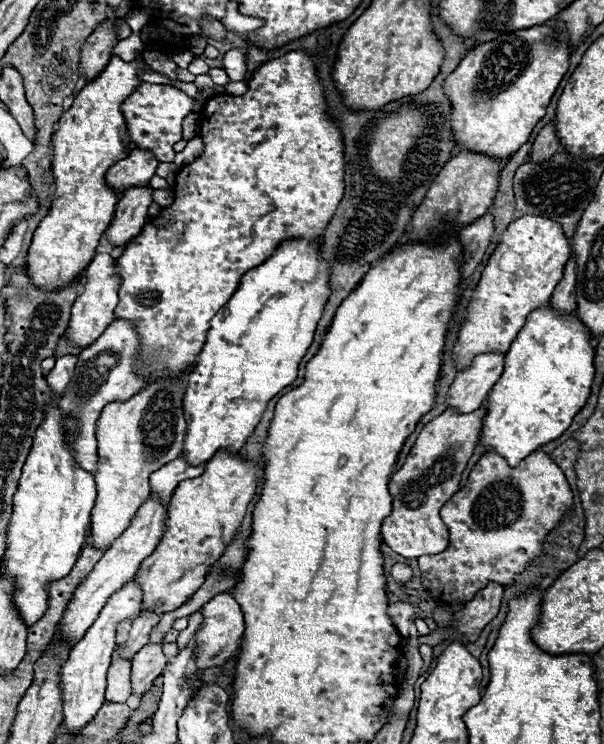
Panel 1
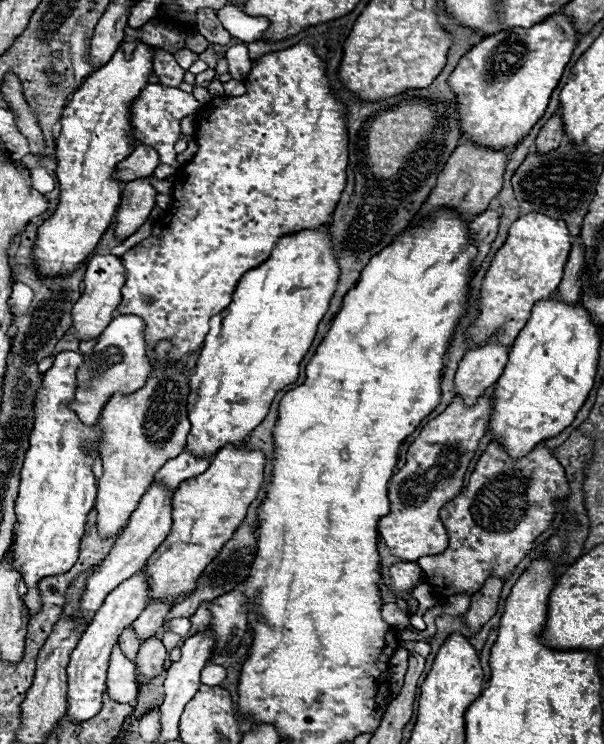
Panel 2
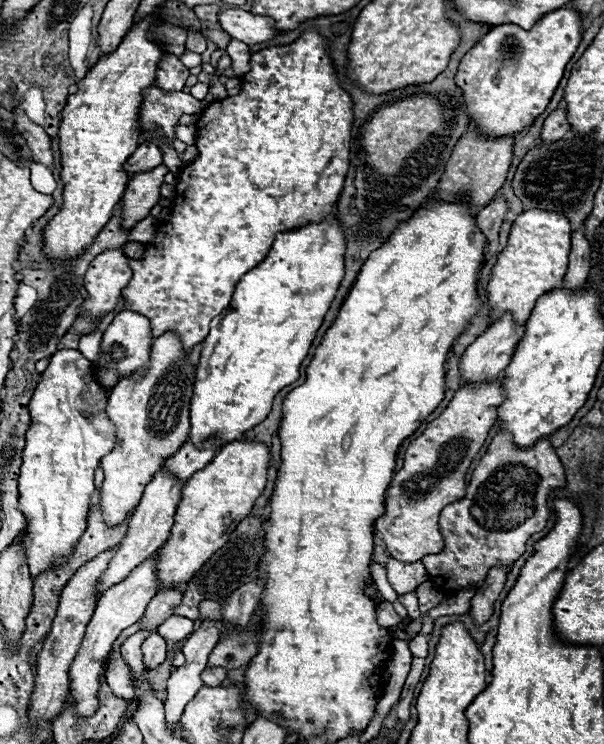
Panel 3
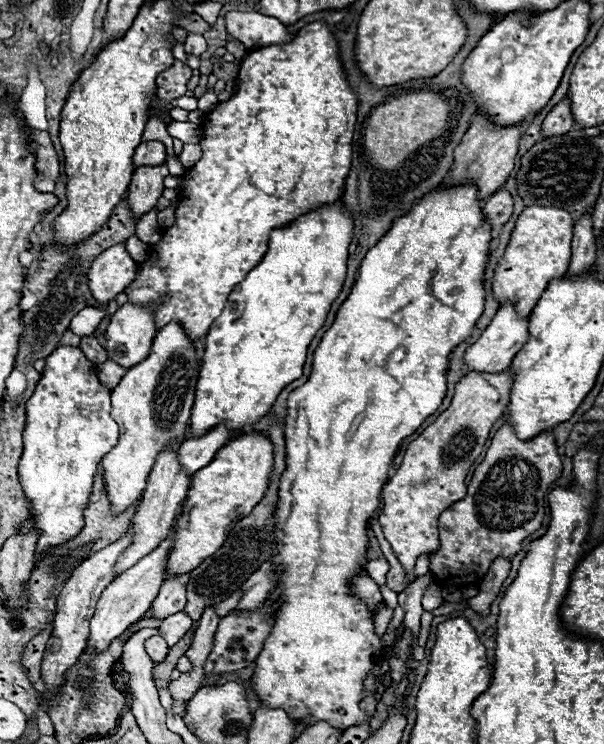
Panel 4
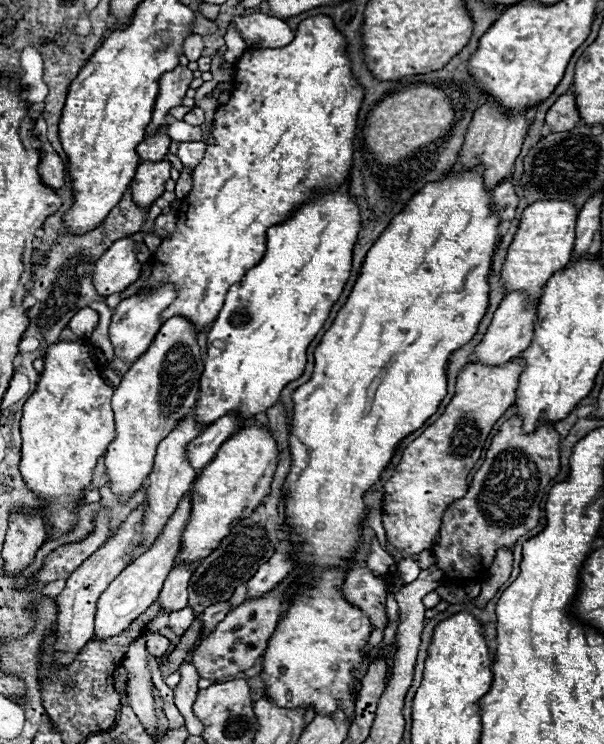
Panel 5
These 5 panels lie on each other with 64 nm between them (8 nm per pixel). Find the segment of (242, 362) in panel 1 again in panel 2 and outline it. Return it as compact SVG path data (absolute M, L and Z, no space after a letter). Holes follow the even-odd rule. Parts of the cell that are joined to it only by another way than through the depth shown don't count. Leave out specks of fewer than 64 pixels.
M328 226L282 236L270 258L240 278L230 306L220 312L220 332L218 316L212 316L210 332L196 362L196 374L190 378L188 416L192 430L188 434L186 448L192 454L212 456L226 444L240 446L244 438L266 418L276 392L298 380L298 366L312 346L318 322L324 318L330 298L336 292L338 278L340 266L336 262L334 240Z

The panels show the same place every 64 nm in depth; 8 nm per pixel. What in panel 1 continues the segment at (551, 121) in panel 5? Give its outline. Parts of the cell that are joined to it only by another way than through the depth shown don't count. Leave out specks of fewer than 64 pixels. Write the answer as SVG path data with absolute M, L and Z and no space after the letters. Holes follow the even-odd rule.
M550 122L536 136L532 152L530 152L530 160L548 160L548 156L554 156L558 148L560 148L560 140L556 134L556 124Z

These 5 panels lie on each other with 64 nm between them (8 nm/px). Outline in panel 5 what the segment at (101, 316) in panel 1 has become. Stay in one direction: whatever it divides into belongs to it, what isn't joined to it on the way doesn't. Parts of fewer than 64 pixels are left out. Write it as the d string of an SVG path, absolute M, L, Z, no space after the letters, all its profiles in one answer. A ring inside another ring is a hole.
M124 236L116 240L108 252L96 262L94 268L94 284L100 296L110 296L122 292L132 282L138 280L142 272L142 262L136 258L136 242L132 236Z

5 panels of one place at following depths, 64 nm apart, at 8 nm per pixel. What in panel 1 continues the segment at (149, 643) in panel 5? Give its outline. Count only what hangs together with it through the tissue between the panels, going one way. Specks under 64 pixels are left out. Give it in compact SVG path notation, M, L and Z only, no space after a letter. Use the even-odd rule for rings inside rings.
M146 644L132 658L132 694L140 698L166 668L166 656L162 644Z

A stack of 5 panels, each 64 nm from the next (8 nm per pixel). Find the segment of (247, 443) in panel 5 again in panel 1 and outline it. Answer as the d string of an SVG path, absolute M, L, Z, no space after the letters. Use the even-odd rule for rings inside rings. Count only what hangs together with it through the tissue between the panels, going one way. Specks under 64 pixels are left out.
M218 450L208 460L208 468L202 476L178 484L168 504L168 528L164 538L136 574L136 582L144 592L142 610L156 608L160 614L170 612L200 588L200 580L204 580L208 572L206 568L220 558L246 516L246 508L258 486L256 470L258 462L240 458L228 450Z

